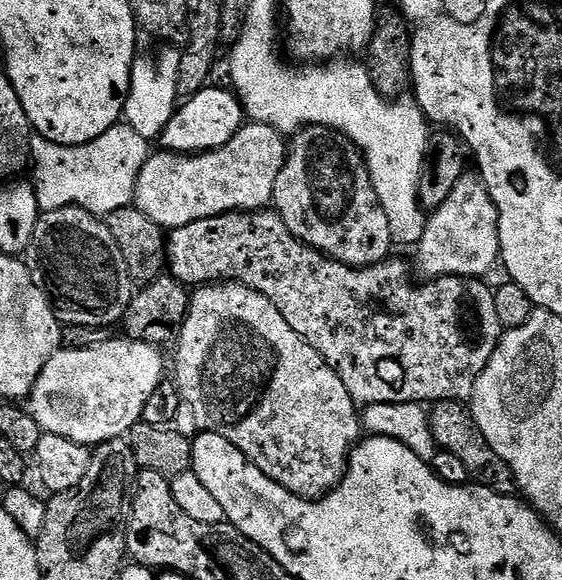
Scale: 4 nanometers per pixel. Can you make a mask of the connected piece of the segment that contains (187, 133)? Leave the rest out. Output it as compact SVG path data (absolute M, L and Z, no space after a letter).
M205 86L187 98L178 108L160 138L161 148L172 153L206 153L225 146L245 124L246 114L239 98L232 91Z

